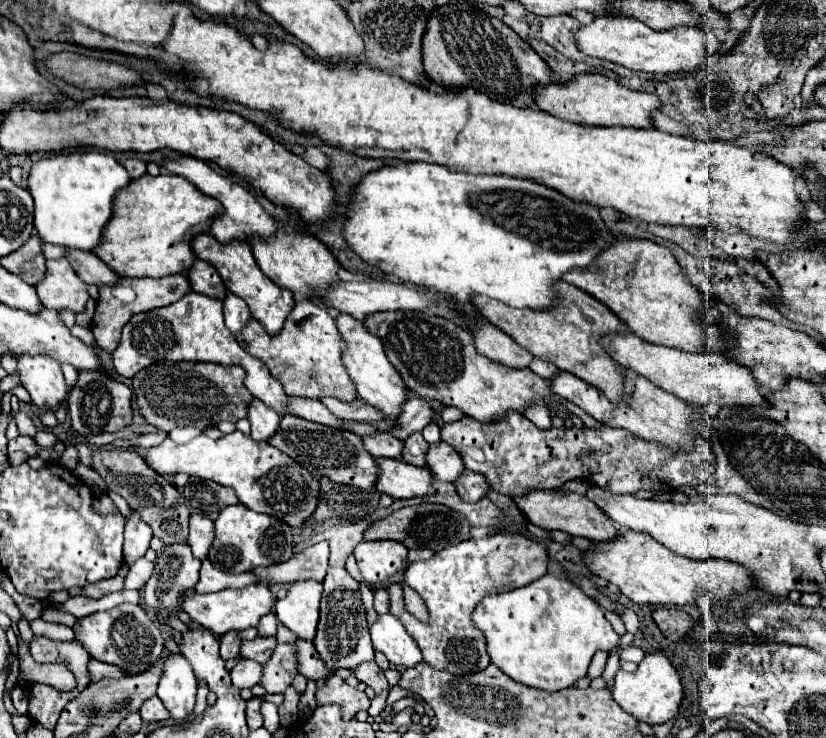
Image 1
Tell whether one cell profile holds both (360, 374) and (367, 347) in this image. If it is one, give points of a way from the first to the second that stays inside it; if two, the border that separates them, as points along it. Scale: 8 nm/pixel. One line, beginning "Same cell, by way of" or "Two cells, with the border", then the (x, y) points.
Same cell, by way of (372, 362)

